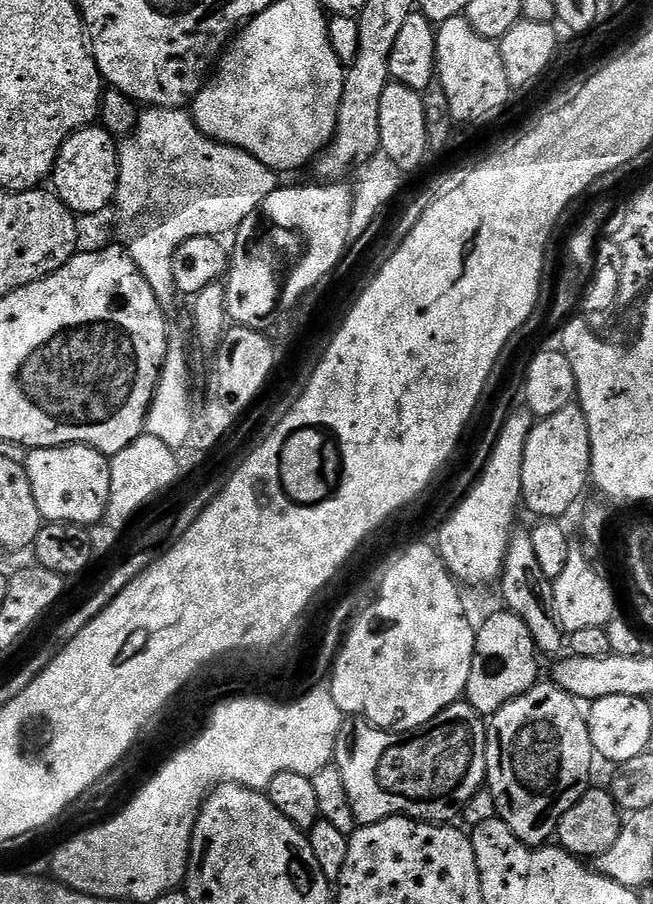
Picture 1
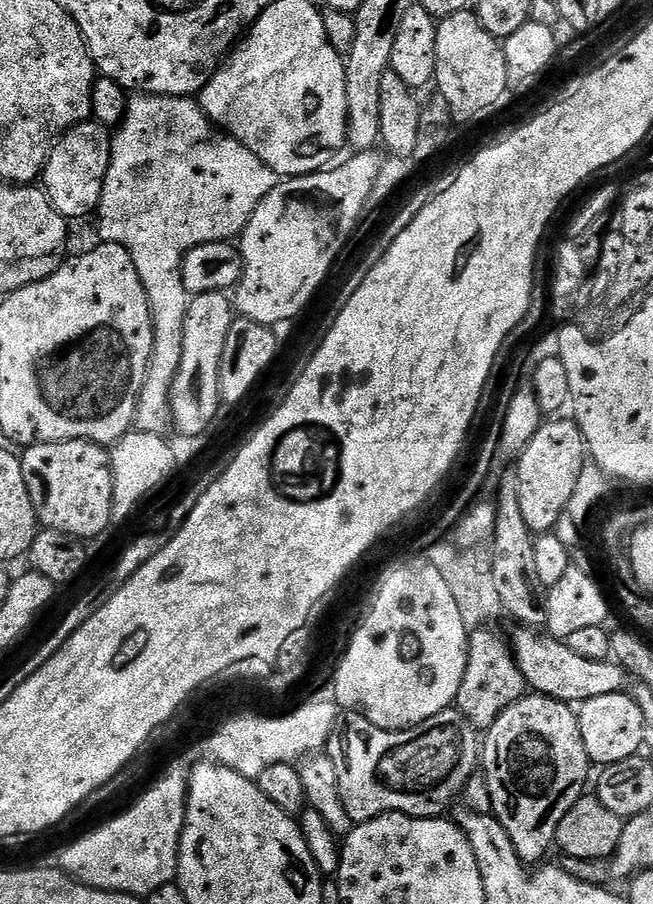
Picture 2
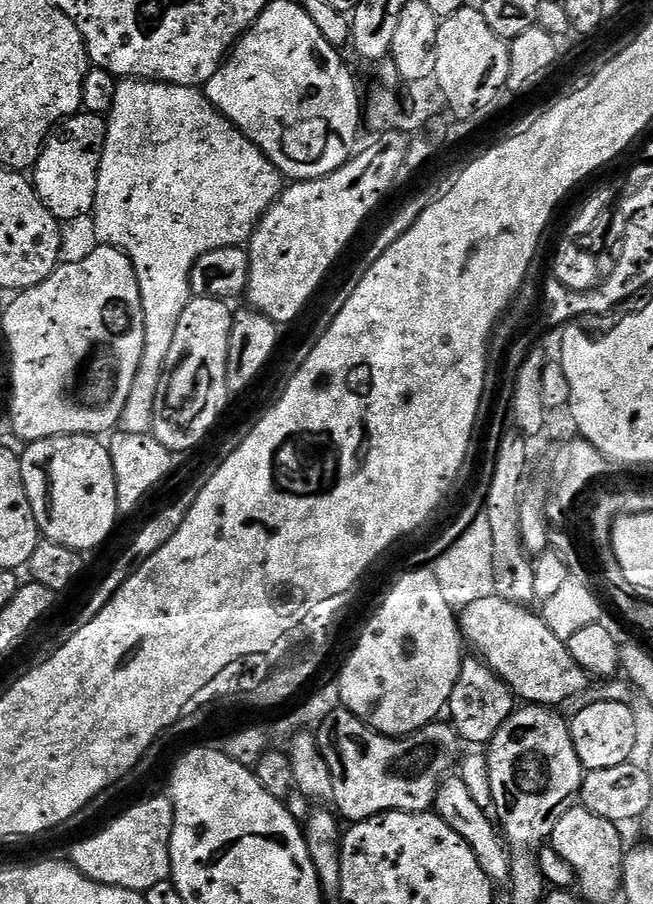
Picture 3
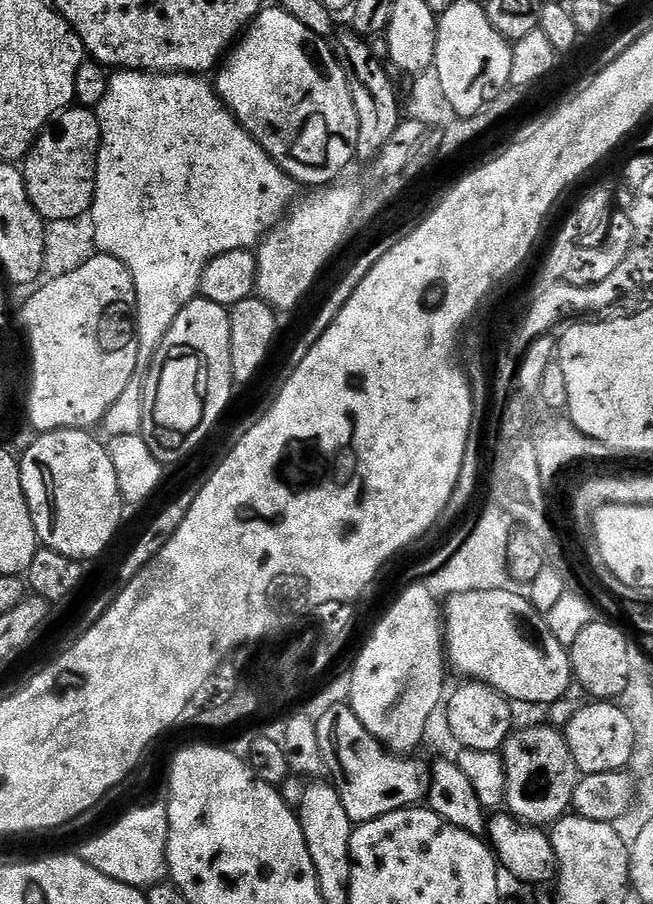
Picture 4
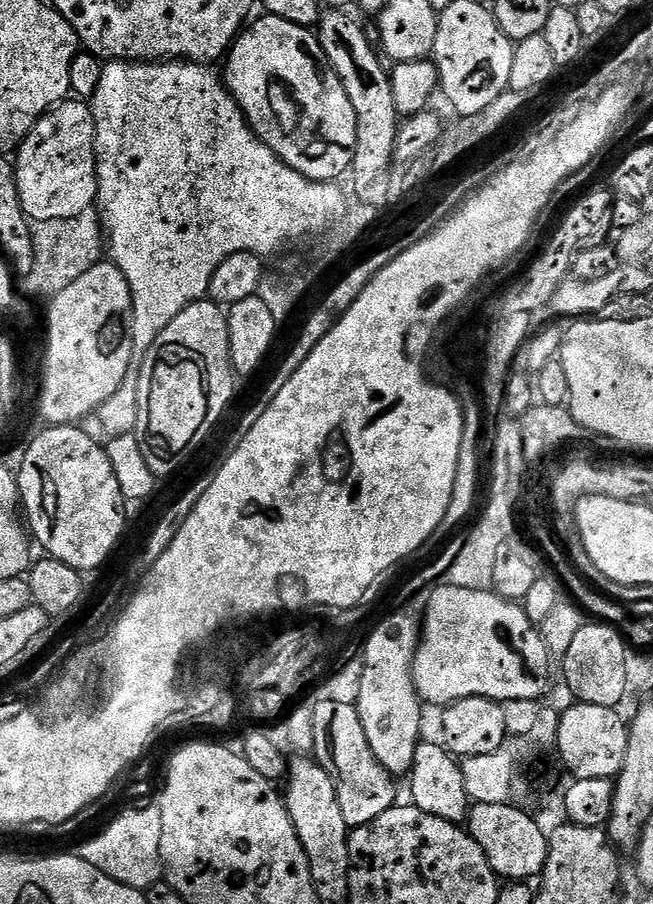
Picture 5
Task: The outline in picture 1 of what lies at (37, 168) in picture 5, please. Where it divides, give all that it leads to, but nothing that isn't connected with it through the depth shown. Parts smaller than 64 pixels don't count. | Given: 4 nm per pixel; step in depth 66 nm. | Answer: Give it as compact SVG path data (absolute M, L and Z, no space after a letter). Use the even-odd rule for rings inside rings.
M102 126L79 128L65 140L60 153L56 155L50 184L60 201L73 214L94 215L96 212L105 211L113 203L117 155L117 141Z

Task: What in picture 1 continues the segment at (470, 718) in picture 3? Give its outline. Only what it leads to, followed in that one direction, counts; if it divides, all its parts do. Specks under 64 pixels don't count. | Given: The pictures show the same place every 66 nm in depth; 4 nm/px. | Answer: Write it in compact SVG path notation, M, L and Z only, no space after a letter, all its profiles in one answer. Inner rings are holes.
M509 610L494 614L494 618L486 618L482 626L476 629L476 645L474 646L474 662L470 666L470 682L466 682L463 699L472 706L480 716L491 718L506 702L526 694L541 679L541 653L527 623Z

